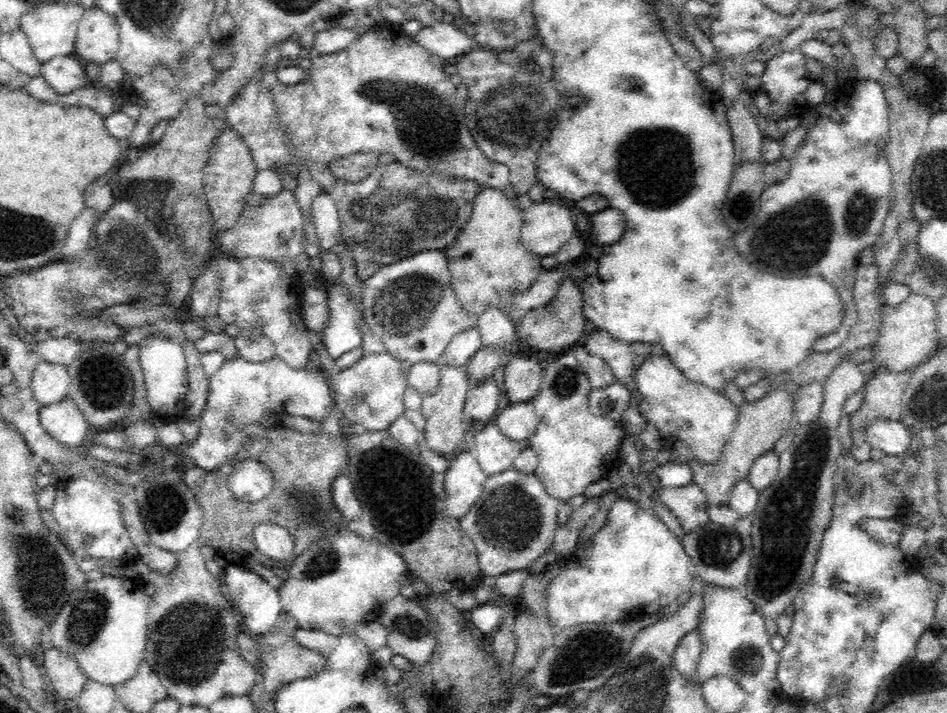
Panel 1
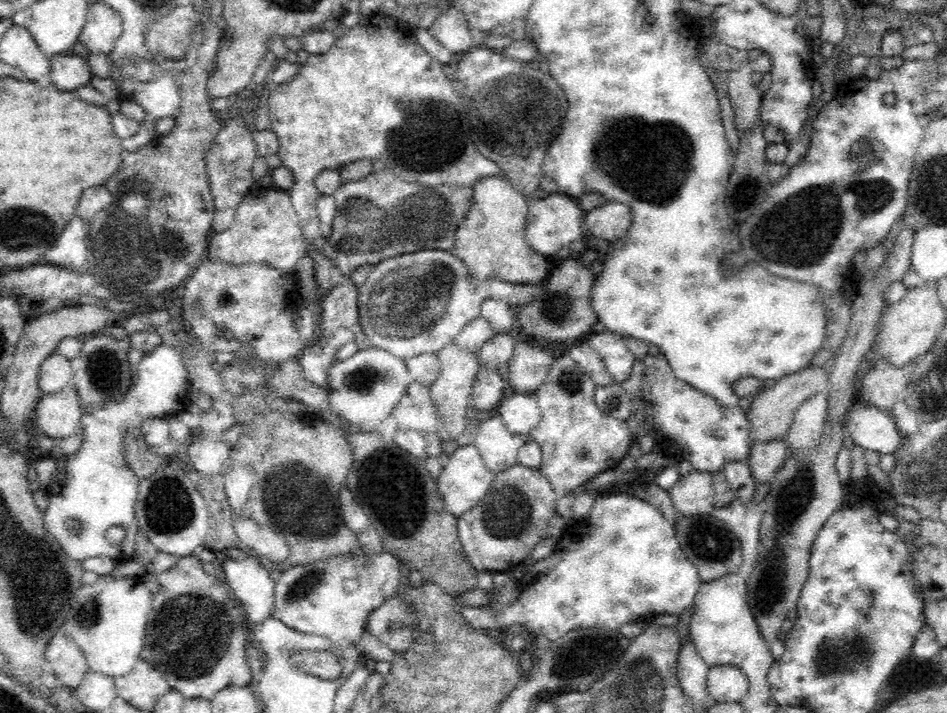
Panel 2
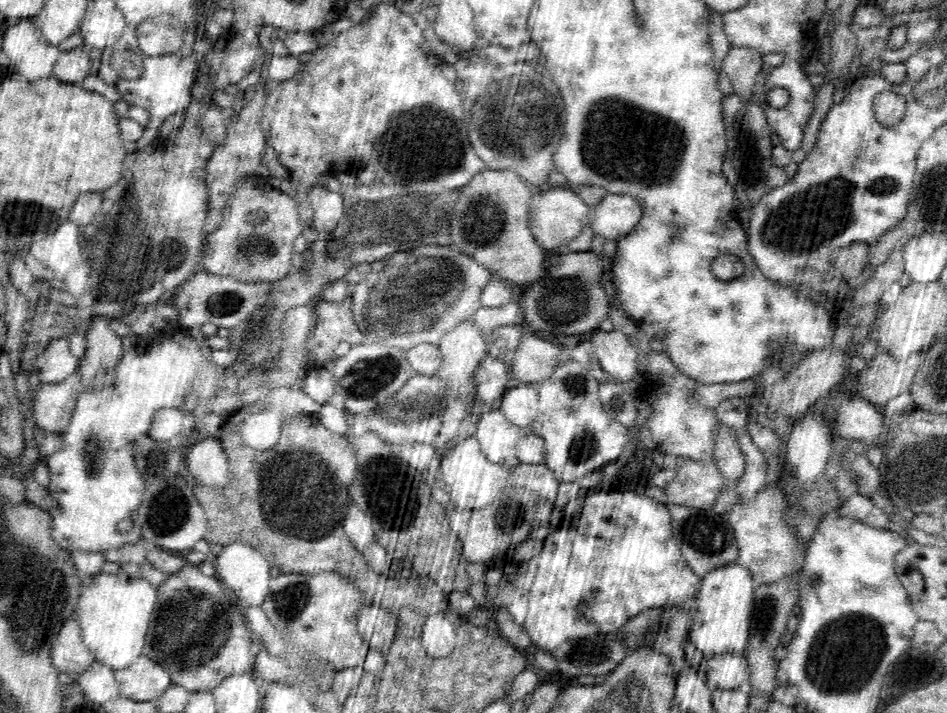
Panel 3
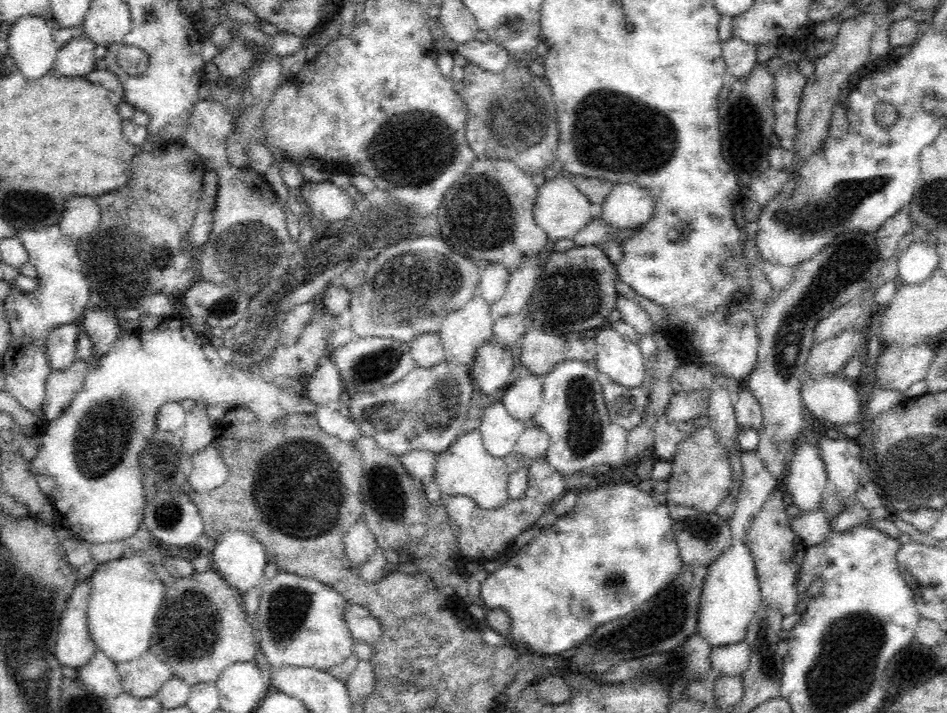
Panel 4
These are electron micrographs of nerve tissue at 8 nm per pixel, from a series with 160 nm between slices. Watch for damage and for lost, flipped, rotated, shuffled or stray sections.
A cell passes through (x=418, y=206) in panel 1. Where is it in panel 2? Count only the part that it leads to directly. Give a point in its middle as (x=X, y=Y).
(x=379, y=217)

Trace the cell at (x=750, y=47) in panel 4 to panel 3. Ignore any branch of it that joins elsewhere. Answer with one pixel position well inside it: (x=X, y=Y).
(x=742, y=65)

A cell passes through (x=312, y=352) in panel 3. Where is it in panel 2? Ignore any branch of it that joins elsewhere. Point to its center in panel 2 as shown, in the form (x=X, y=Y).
(x=340, y=306)

